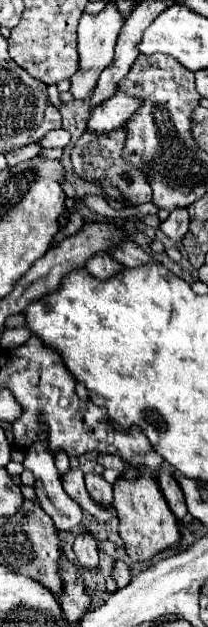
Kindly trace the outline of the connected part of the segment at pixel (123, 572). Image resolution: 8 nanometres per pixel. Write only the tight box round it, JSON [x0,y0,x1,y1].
[113,561,131,589]

